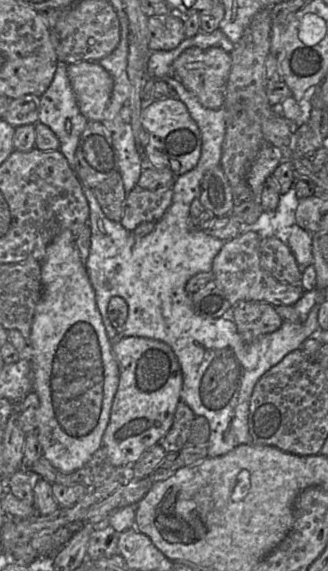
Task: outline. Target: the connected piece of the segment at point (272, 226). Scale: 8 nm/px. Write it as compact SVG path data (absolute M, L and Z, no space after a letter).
M295 188L280 195L279 205L271 211L264 211L253 224L241 225L241 233L256 232L261 239L277 237L287 244L291 227L296 224L295 211L298 205Z

